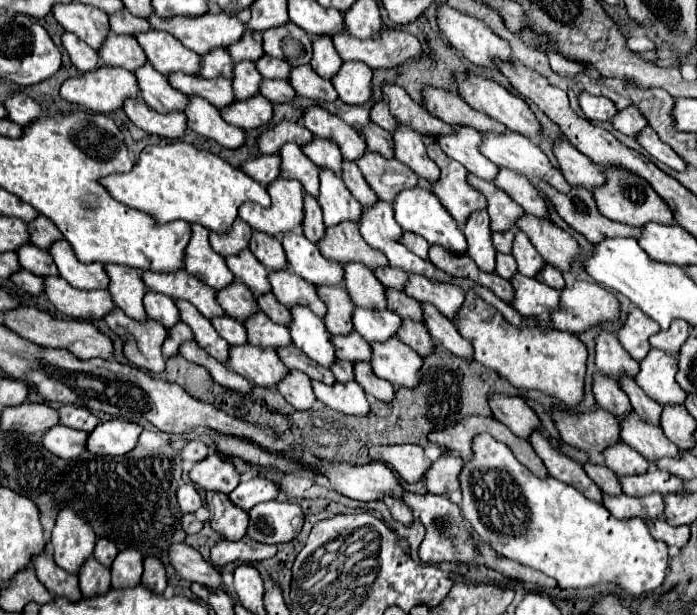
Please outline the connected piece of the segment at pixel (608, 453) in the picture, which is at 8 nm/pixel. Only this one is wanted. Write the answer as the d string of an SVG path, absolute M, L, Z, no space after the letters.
M619 440L617 444L611 444L601 454L605 458L605 464L617 476L623 476L623 474L645 474L649 470L649 462L635 448L629 448L623 440Z

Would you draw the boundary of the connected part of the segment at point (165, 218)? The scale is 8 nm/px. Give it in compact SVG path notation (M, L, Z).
M183 140L163 146L145 146L139 162L129 170L129 174L109 174L101 178L101 184L119 202L141 212L149 212L159 224L187 220L199 222L211 232L227 232L237 218L237 208L247 200L265 208L271 206L267 188L219 156L197 150L193 144Z

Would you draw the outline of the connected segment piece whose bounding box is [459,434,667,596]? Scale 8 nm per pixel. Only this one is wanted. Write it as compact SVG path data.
M479 434L471 448L473 456L459 472L463 494L461 512L465 512L465 520L473 532L483 542L491 544L497 554L555 578L559 588L587 588L601 582L617 582L627 592L639 596L663 584L667 574L667 544L653 540L647 524L641 518L619 520L603 504L581 496L581 492L577 492L573 486L561 484L561 480L553 476L535 476L505 444L497 442L489 434Z

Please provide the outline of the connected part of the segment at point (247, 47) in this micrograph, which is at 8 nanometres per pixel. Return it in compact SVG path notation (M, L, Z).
M245 30L245 36L241 36L241 40L237 44L229 46L229 56L233 62L241 62L241 60L259 60L263 56L263 40L261 40L261 32L253 32L253 30Z

